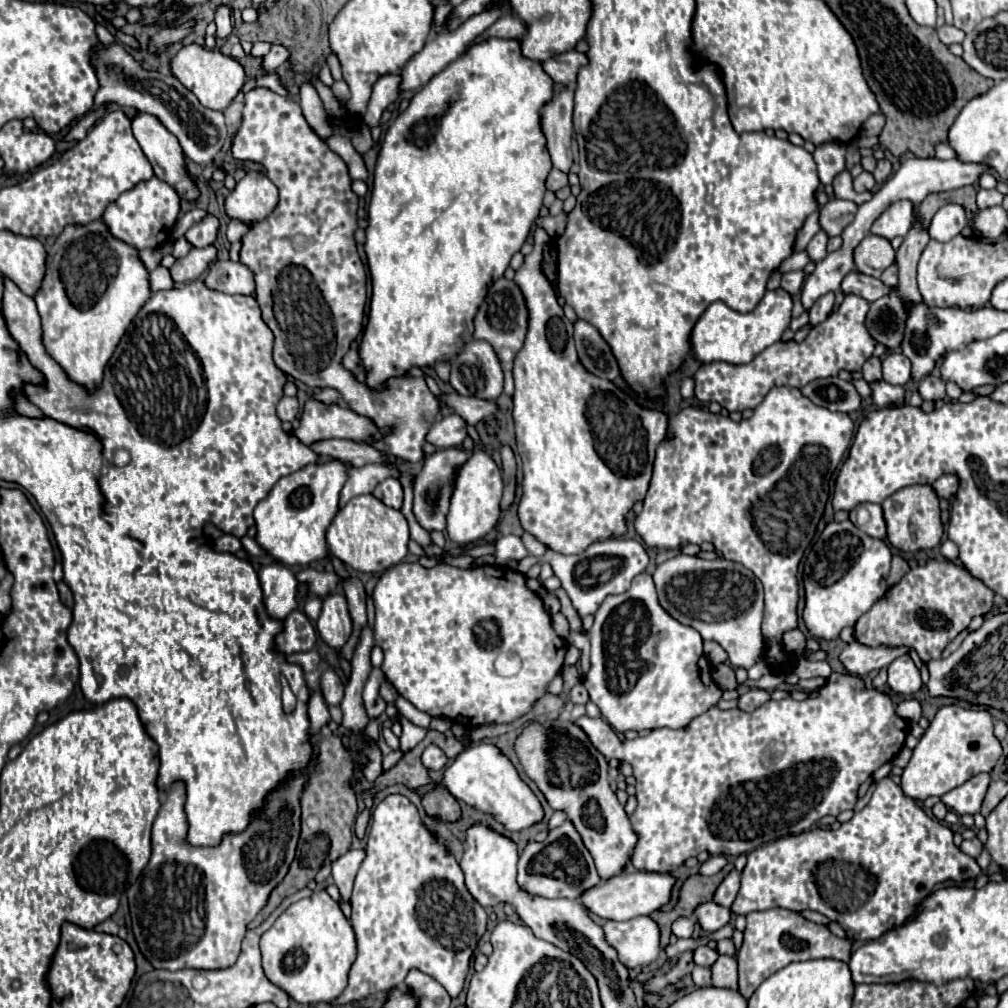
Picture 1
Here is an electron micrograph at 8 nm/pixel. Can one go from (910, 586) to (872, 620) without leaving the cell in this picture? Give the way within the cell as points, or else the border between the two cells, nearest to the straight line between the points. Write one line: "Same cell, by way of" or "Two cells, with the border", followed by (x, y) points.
Same cell, by way of (890, 601)

